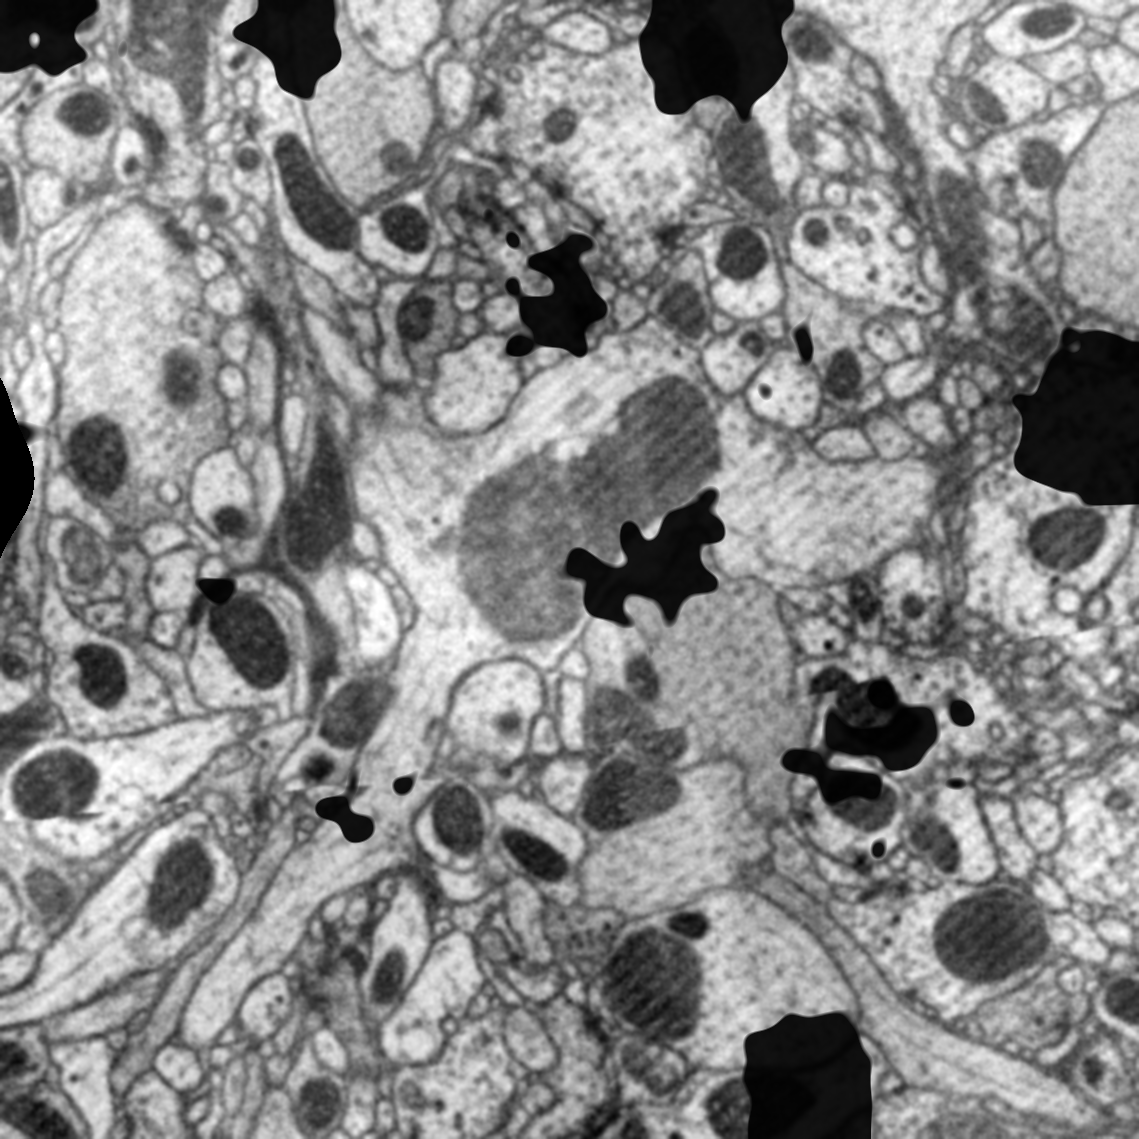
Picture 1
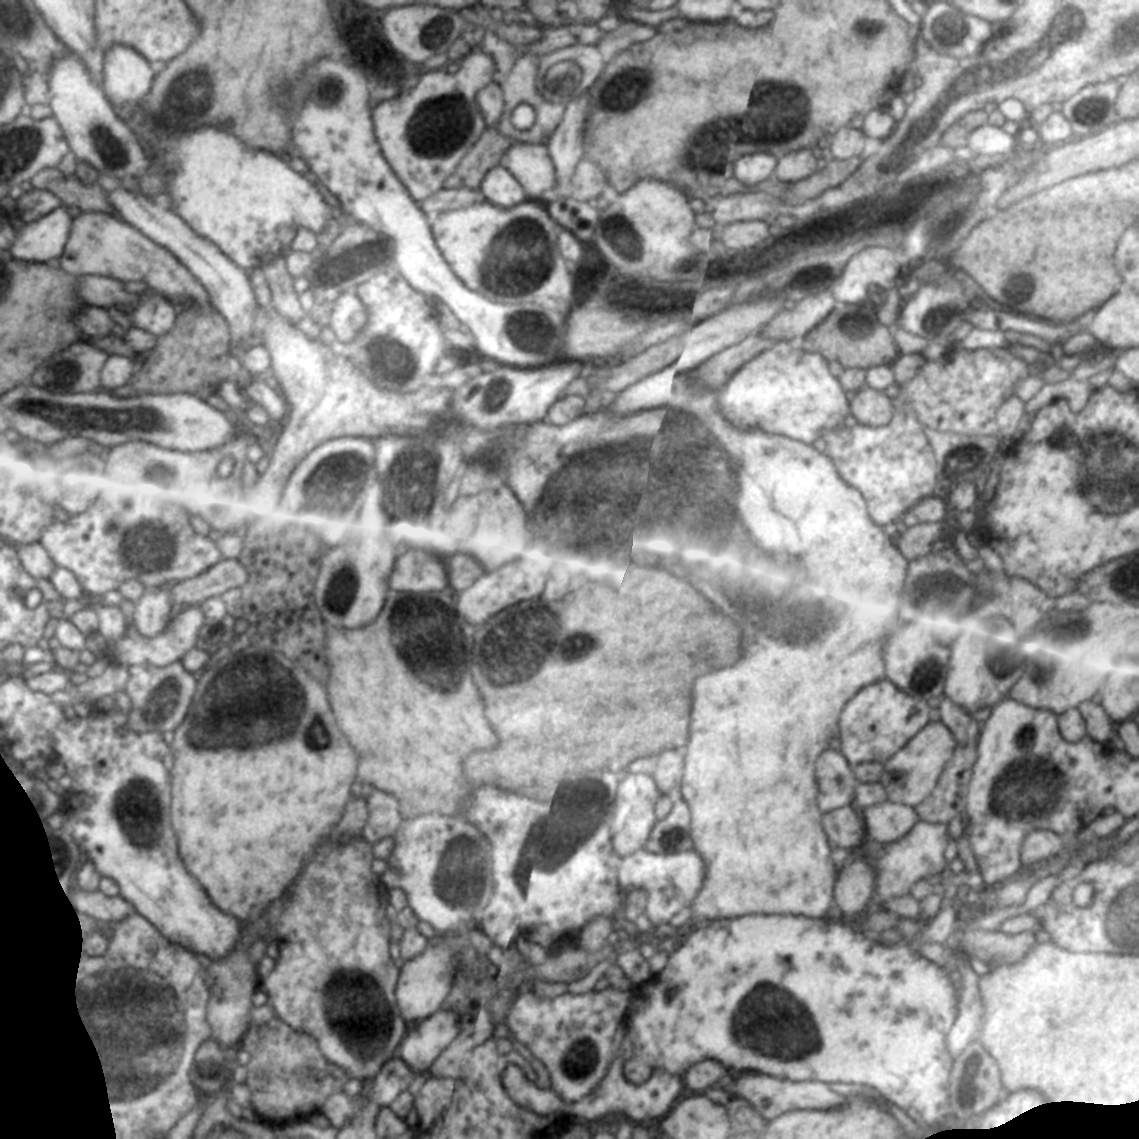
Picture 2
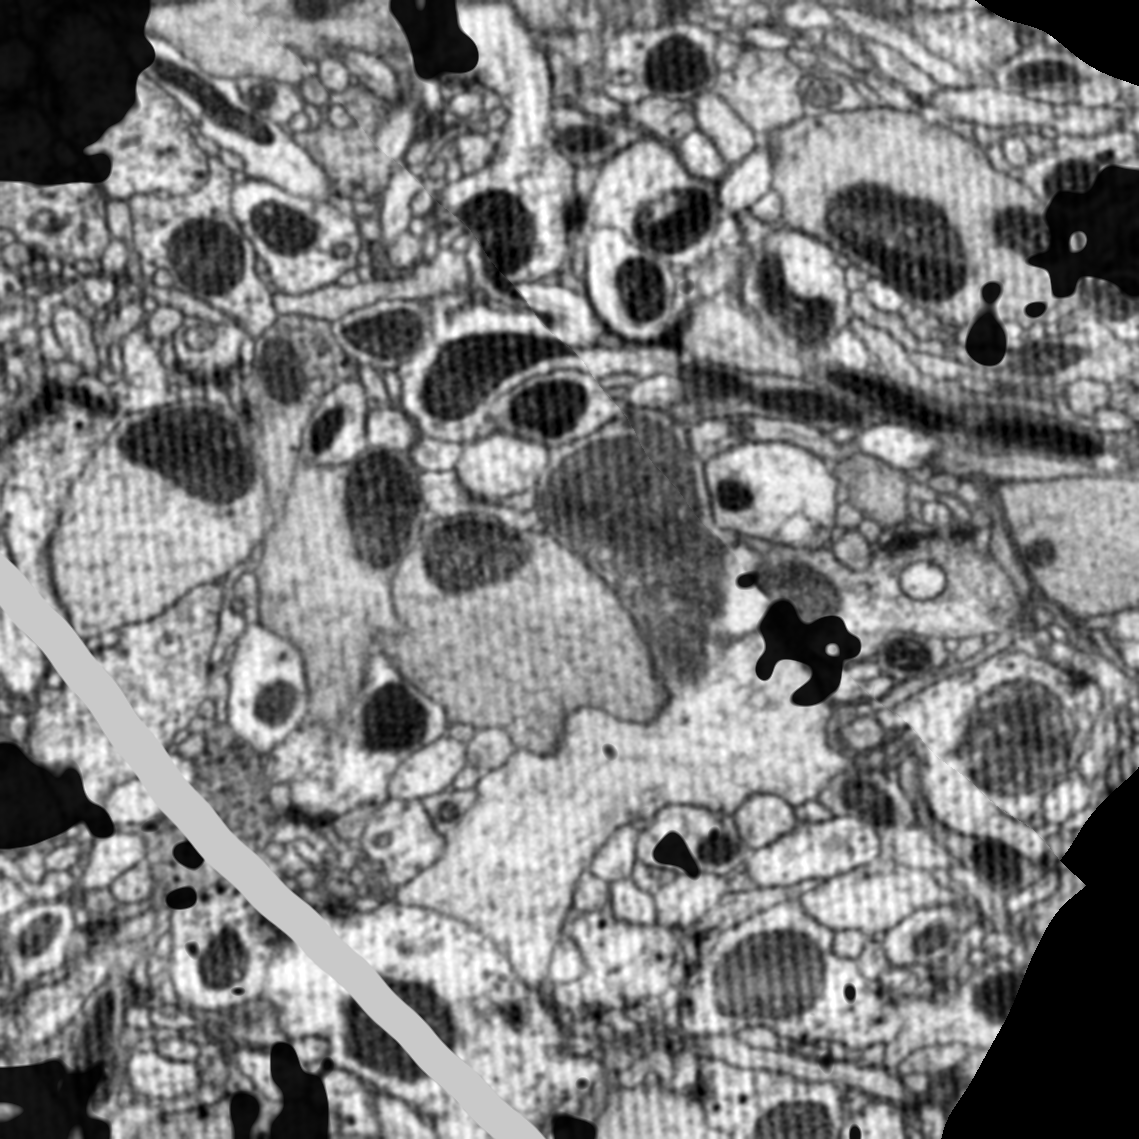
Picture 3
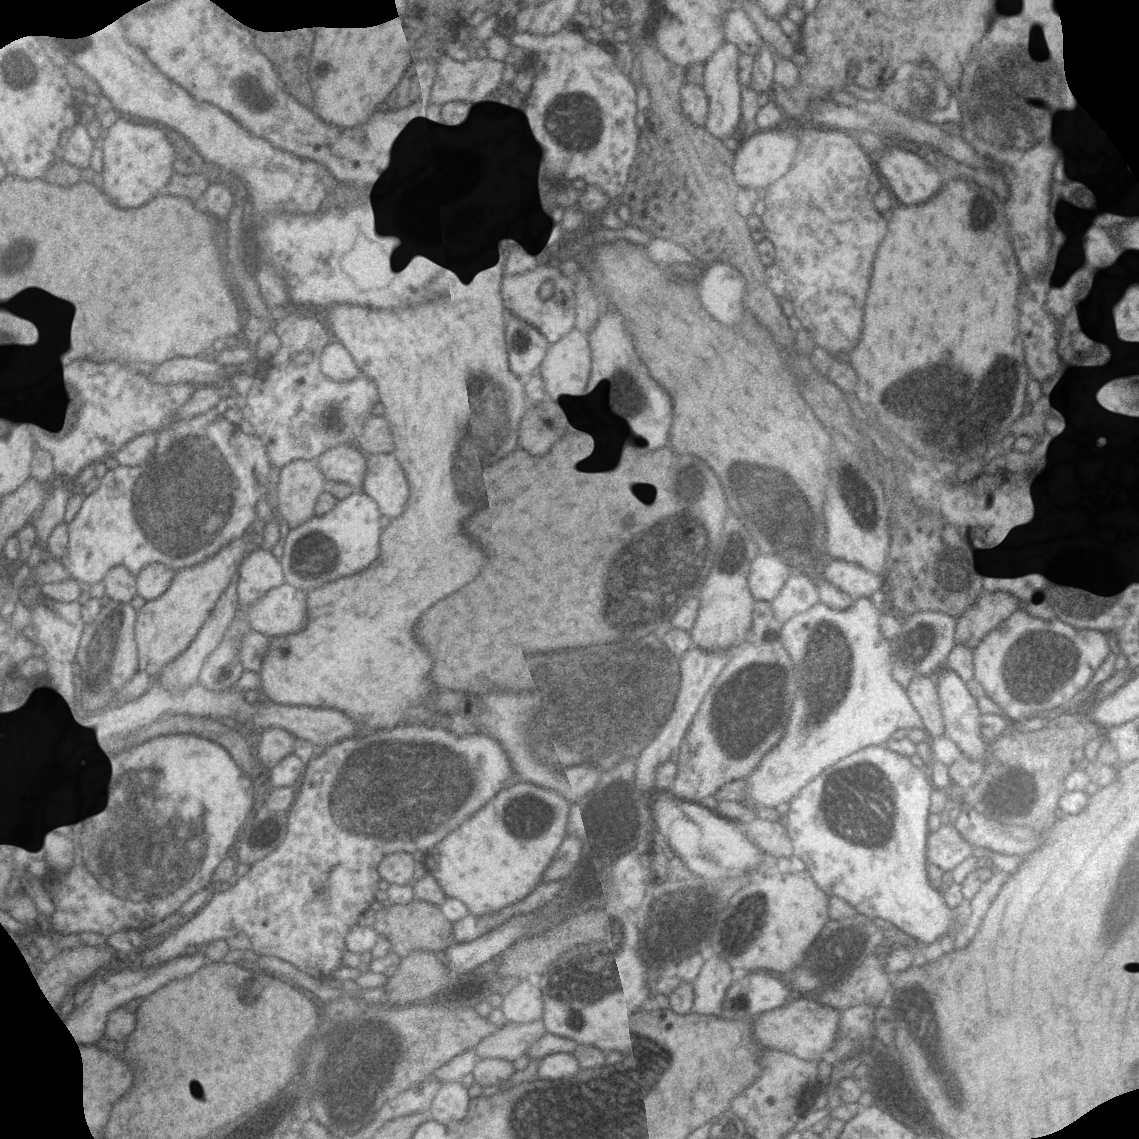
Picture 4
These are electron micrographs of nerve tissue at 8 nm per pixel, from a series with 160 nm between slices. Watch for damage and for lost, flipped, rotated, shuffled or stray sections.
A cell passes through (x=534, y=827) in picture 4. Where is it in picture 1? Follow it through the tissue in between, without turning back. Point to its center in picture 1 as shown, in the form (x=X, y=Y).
(x=475, y=385)

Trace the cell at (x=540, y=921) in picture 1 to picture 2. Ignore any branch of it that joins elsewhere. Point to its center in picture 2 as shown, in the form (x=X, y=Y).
(x=231, y=574)

